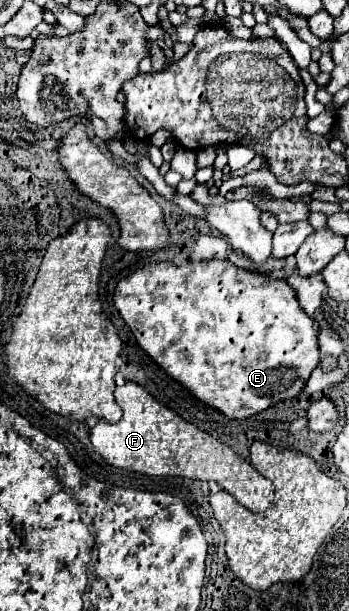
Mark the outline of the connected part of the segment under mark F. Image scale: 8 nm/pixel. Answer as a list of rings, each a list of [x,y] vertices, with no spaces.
[[[126,382],[122,388],[116,388],[114,398],[116,398],[118,406],[122,408],[122,420],[116,424],[98,422],[90,430],[90,440],[92,440],[94,450],[110,466],[148,474],[148,476],[180,476],[180,478],[190,478],[190,480],[214,480],[216,484],[222,486],[222,490],[232,494],[244,508],[248,508],[252,512],[264,512],[270,506],[270,500],[274,496],[274,484],[270,480],[266,480],[264,476],[260,476],[254,470],[254,466],[248,460],[240,458],[230,446],[226,446],[224,442],[216,440],[214,436],[198,430],[194,424],[184,422],[178,414],[174,414],[170,408],[166,408],[164,404],[154,400],[144,388],[140,388],[134,382]]]

